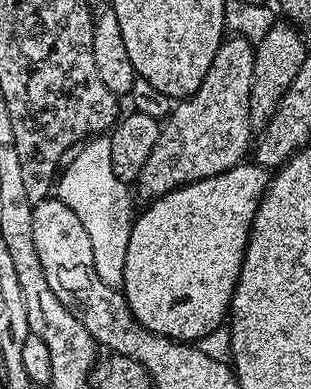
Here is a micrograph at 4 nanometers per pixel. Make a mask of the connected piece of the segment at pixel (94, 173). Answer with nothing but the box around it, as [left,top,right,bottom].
[56,135,135,287]

